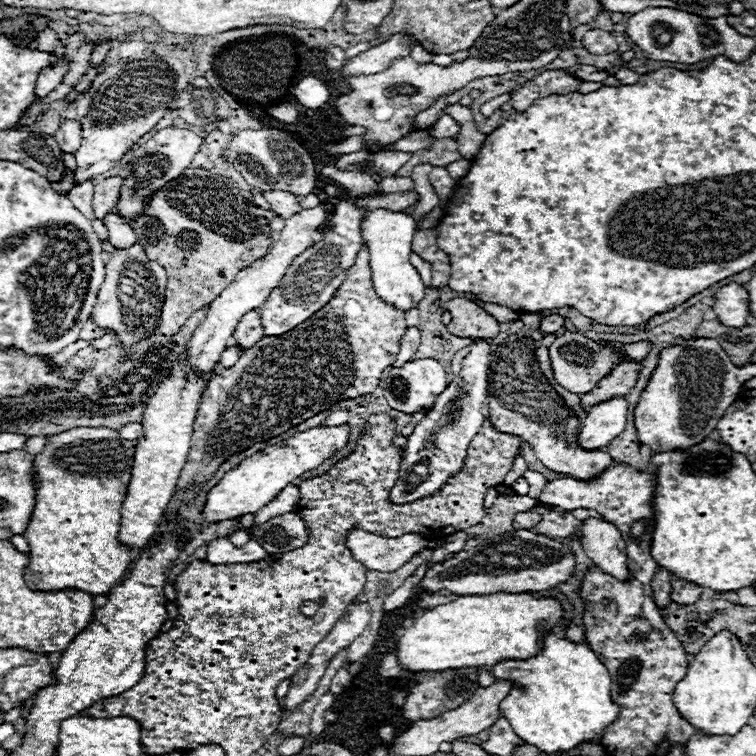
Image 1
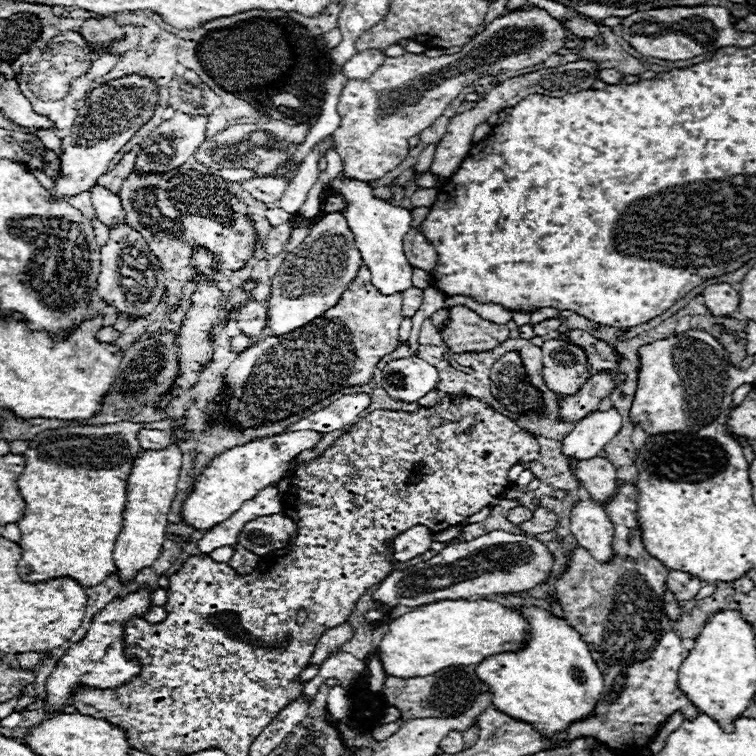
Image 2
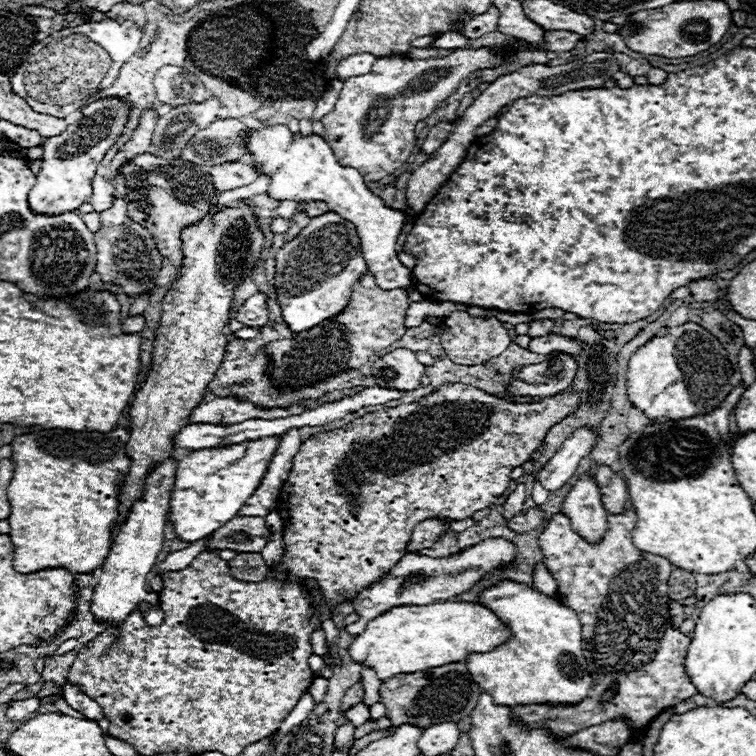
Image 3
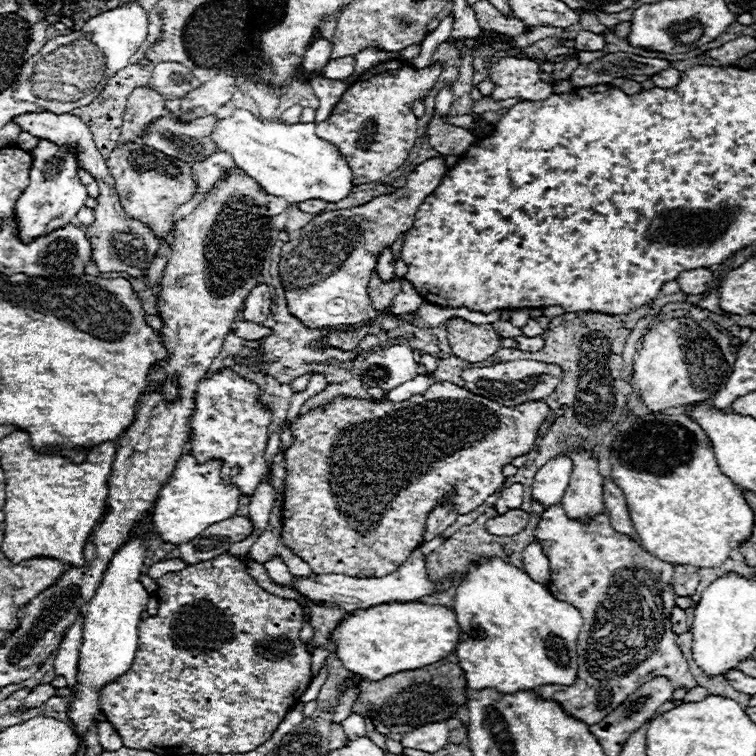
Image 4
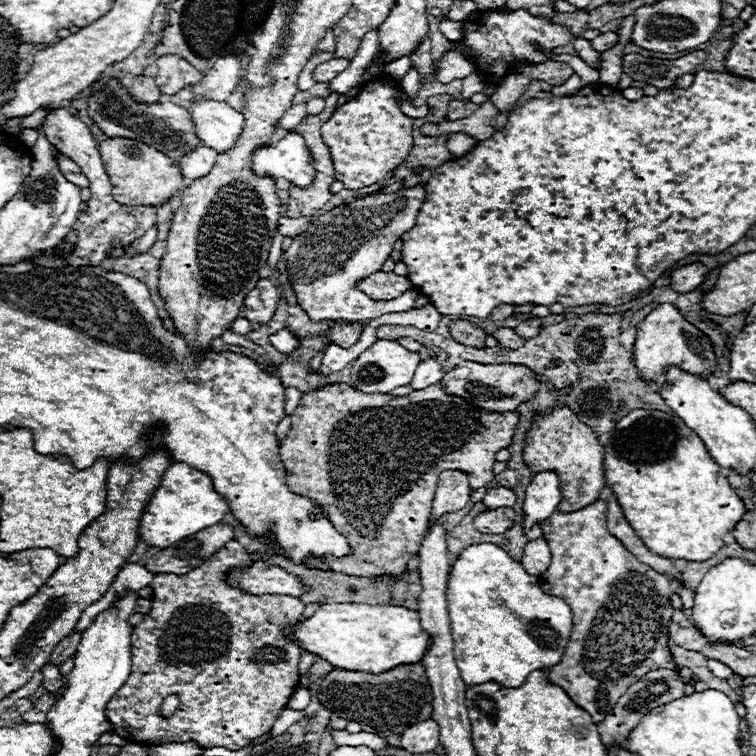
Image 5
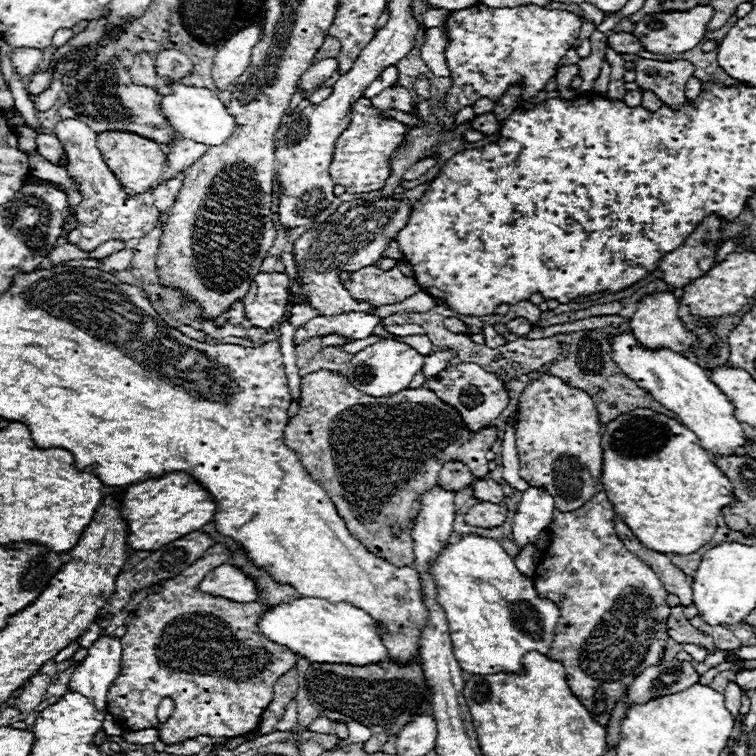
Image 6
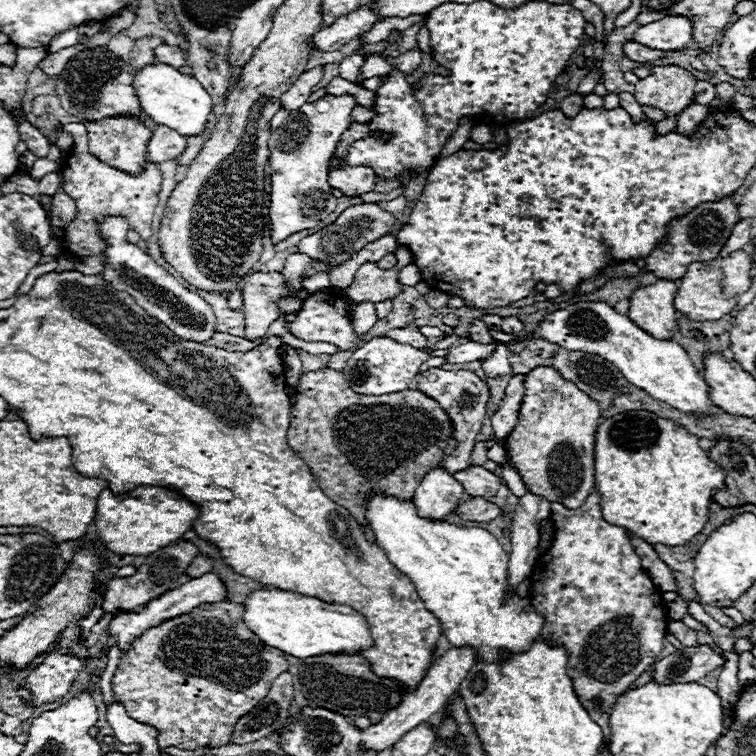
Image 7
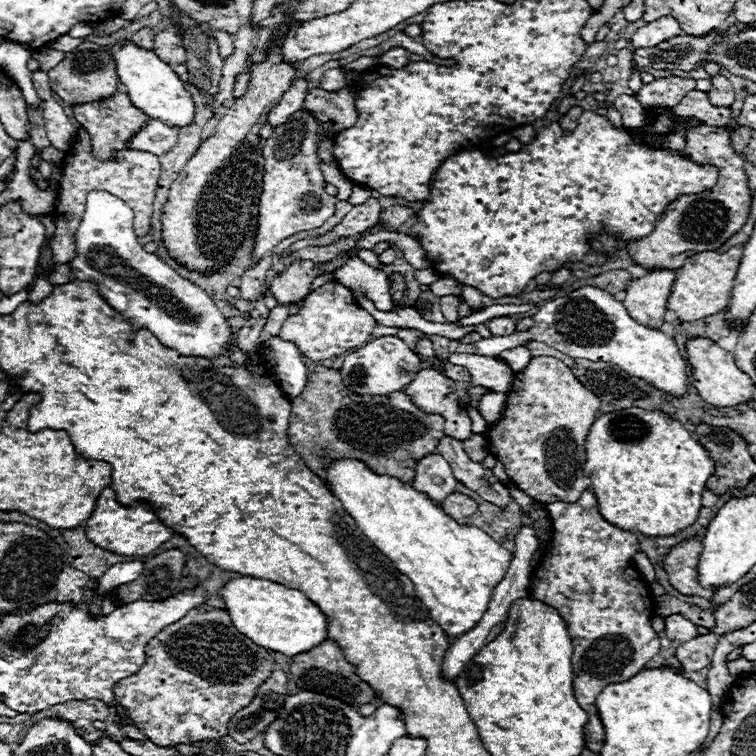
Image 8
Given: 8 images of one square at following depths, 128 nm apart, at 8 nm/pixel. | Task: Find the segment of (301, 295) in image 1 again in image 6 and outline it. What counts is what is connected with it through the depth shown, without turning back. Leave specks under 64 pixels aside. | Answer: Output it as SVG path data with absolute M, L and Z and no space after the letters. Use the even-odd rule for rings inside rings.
M352 200L344 202L324 224L314 230L308 230L294 242L294 260L298 266L298 274L302 276L302 294L308 296L308 302L322 314L334 316L344 314L350 310L368 312L372 306L364 302L356 302L346 292L344 284L340 282L340 272L356 272L364 266L376 264L388 246L390 240L398 234L398 230L408 222L410 206L406 200Z

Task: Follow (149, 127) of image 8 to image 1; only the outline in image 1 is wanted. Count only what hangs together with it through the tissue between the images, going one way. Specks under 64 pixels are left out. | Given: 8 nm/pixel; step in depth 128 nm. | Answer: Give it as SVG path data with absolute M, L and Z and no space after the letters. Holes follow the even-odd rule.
M268 190L268 192L262 192L262 196L272 206L272 210L276 210L284 220L288 216L292 216L294 212L298 212L298 208L300 208L300 204L296 204L294 194L284 192L284 190Z

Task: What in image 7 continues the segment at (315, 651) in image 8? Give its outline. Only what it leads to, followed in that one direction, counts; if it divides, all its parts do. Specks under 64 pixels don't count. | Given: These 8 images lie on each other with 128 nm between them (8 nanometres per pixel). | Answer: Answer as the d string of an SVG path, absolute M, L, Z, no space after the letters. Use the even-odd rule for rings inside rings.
M324 654L306 658L298 668L298 682L302 684L302 694L310 704L350 718L366 714L372 722L380 720L382 712L394 708L404 696L392 680L372 674L370 664L358 654Z

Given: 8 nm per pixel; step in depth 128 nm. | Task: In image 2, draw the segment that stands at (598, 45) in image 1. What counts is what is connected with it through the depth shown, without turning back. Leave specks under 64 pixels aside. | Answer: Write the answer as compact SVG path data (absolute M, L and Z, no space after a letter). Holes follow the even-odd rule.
M576 14L576 16L568 16L568 18L564 18L562 26L568 28L568 30L570 30L572 34L576 34L578 38L588 38L588 40L592 40L592 38L598 38L598 36L600 36L598 24L586 20L586 18L578 16L578 14Z

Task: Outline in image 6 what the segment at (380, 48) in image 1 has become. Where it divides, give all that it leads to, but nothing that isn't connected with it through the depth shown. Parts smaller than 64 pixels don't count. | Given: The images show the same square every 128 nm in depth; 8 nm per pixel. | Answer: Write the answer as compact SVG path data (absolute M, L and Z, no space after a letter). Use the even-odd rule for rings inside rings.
M326 58L320 60L316 64L312 64L312 68L308 68L308 72L304 72L304 76L298 82L298 88L304 92L312 92L318 86L322 86L326 82L326 78L332 76L332 72L338 68L338 62L334 58Z

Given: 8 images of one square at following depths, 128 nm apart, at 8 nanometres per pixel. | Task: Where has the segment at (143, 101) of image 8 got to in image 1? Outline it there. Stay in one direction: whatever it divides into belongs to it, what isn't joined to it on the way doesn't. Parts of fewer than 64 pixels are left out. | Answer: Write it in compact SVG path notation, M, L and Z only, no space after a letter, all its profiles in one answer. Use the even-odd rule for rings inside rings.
M378 208L378 210L366 212L366 216L362 218L362 244L368 246L368 252L370 252L370 270L372 270L374 290L384 302L396 304L400 310L412 308L426 294L420 274L408 262L408 256L412 252L414 232L416 232L416 220L406 212L390 212L390 210Z

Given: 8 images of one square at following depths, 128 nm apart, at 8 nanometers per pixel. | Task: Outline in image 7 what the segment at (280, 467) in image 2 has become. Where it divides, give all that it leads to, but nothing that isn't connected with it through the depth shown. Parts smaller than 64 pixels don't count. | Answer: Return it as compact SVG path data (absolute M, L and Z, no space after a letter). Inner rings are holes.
M140 486L126 494L112 494L108 488L100 492L96 510L96 532L100 542L114 554L148 556L164 546L170 546L190 530L198 508L186 502L176 490L166 490L158 486Z

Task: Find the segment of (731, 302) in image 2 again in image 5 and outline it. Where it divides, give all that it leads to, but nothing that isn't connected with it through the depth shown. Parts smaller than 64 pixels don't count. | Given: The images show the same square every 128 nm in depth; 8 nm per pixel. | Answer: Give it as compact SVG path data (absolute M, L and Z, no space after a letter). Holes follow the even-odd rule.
M702 262L684 264L684 266L676 268L676 270L672 270L670 288L676 290L676 292L692 292L702 284L706 274L708 274L708 268Z

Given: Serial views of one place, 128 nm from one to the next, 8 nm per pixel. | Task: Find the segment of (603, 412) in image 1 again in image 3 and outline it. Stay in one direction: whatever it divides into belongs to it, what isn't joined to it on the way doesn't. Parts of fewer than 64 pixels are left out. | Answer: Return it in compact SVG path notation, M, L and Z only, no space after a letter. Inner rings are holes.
M580 428L580 432L572 434L538 472L538 484L548 492L560 490L574 476L580 458L586 456L594 444L596 432L592 432L590 428Z

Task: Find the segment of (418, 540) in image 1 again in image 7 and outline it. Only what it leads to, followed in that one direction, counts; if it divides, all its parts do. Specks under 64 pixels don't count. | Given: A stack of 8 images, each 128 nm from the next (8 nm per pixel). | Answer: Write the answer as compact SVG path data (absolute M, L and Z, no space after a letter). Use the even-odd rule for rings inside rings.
M430 368L422 374L416 376L416 382L418 382L418 390L424 392L426 396L434 398L440 408L446 410L446 414L450 416L452 420L452 426L454 426L454 442L456 442L456 448L452 454L448 454L444 458L444 466L448 468L448 472L458 472L460 468L466 468L470 464L470 452L474 448L474 440L476 436L480 434L480 428L482 428L482 420L486 416L486 402L488 402L488 388L486 384L470 370L442 370L442 368Z

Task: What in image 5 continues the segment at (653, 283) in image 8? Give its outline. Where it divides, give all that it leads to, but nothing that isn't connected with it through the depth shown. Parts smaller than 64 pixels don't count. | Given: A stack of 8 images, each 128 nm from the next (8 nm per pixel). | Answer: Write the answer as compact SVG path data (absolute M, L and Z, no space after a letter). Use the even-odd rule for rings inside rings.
M662 302L640 324L636 324L634 364L636 364L636 368L640 370L640 374L642 374L642 378L646 382L660 386L660 384L664 384L664 368L666 366L676 364L676 366L684 368L686 372L692 372L692 374L698 374L698 376L708 376L708 374L712 374L716 370L716 356L714 356L714 348L710 344L710 338L704 332L700 332L698 328L694 328L690 322L686 322L676 306Z

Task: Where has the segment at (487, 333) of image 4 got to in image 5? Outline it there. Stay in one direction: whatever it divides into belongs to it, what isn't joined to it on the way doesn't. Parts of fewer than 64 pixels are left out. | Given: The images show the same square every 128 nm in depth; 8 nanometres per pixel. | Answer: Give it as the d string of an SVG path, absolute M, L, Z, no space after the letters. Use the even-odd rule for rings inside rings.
M454 320L454 322L450 322L448 328L450 328L450 334L452 334L452 338L454 338L456 342L466 344L466 346L484 348L486 332L484 332L480 326L472 324L472 322L468 322L468 320Z

